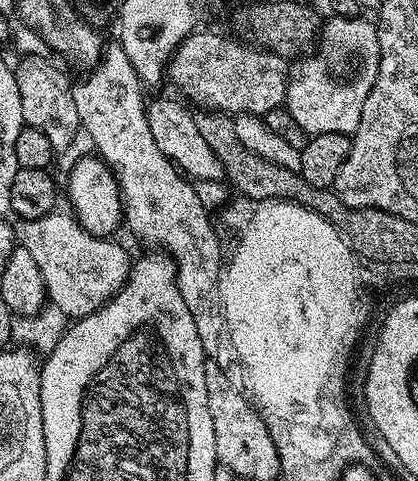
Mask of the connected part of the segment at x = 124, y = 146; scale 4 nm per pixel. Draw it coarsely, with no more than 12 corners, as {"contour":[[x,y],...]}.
{"contour":[[109,45],[72,86],[124,222],[176,263],[204,350],[220,350],[220,241],[154,144],[145,91]]}

